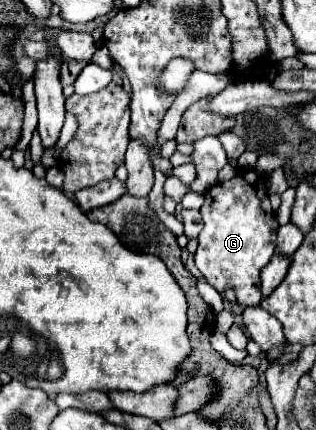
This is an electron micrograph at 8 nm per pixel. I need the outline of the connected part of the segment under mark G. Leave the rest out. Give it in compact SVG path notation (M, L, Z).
M237 173L233 179L213 185L203 197L205 203L200 213L205 227L199 233L199 247L195 251L197 269L219 293L233 289L241 305L257 305L261 301L259 273L275 253L279 227L265 181L249 181L243 173Z

